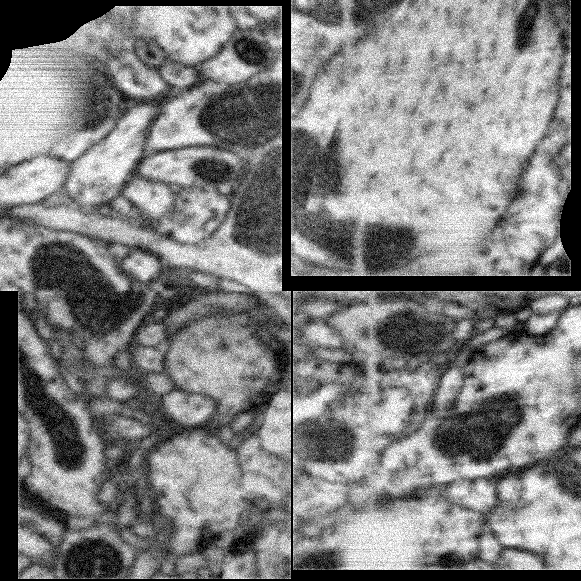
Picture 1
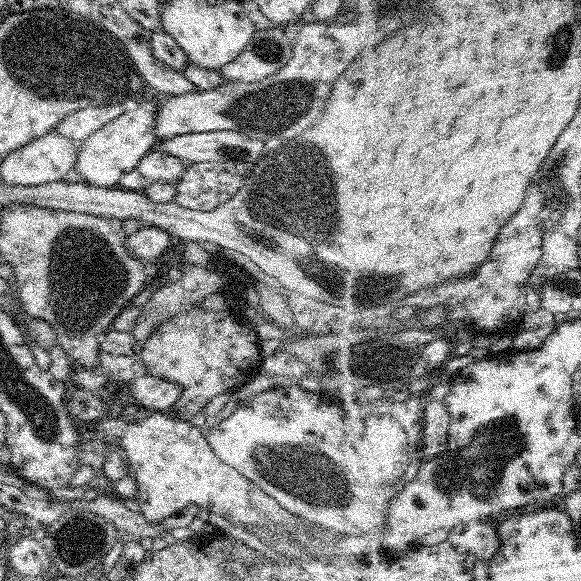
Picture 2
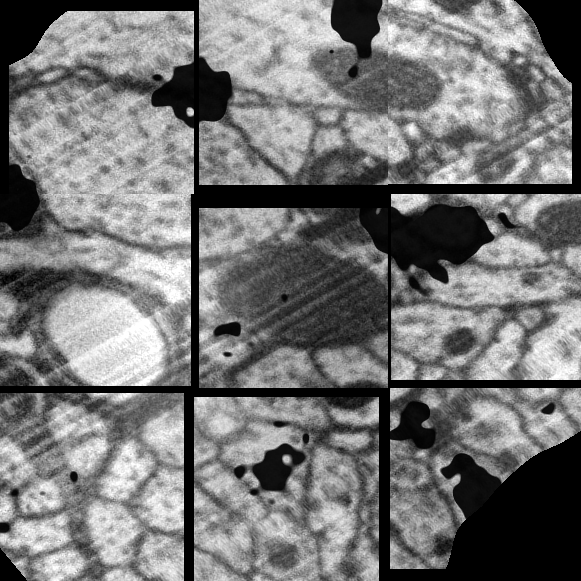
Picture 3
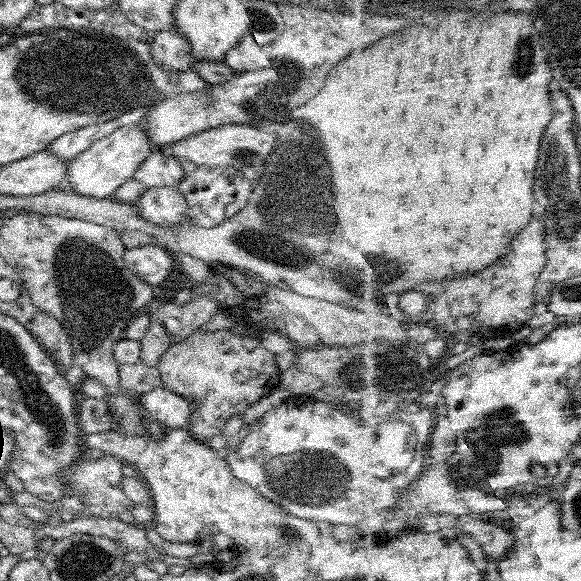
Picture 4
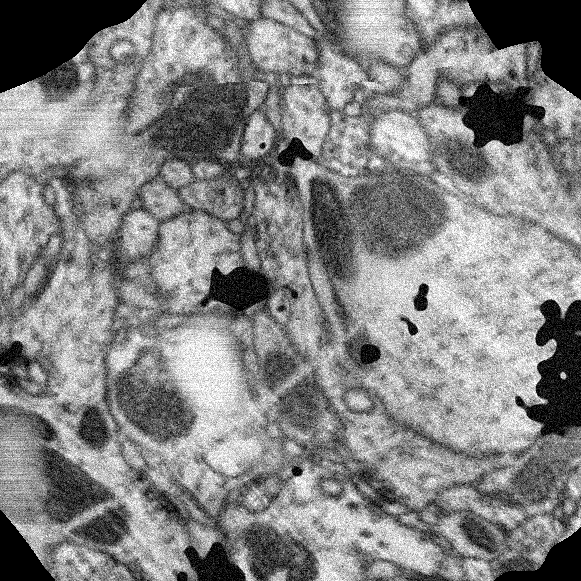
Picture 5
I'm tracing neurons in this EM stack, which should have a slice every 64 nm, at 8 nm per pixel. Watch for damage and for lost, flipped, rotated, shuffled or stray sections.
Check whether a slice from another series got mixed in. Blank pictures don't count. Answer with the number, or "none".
3

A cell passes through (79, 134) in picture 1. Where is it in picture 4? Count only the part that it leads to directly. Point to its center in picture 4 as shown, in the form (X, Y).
(69, 145)

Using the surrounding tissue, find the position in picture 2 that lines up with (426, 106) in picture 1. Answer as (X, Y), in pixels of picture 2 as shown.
(434, 135)

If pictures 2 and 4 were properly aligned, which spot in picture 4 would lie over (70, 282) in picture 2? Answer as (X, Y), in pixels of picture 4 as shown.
(77, 287)

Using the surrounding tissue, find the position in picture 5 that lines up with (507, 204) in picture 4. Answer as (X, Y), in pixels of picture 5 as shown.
(509, 420)

